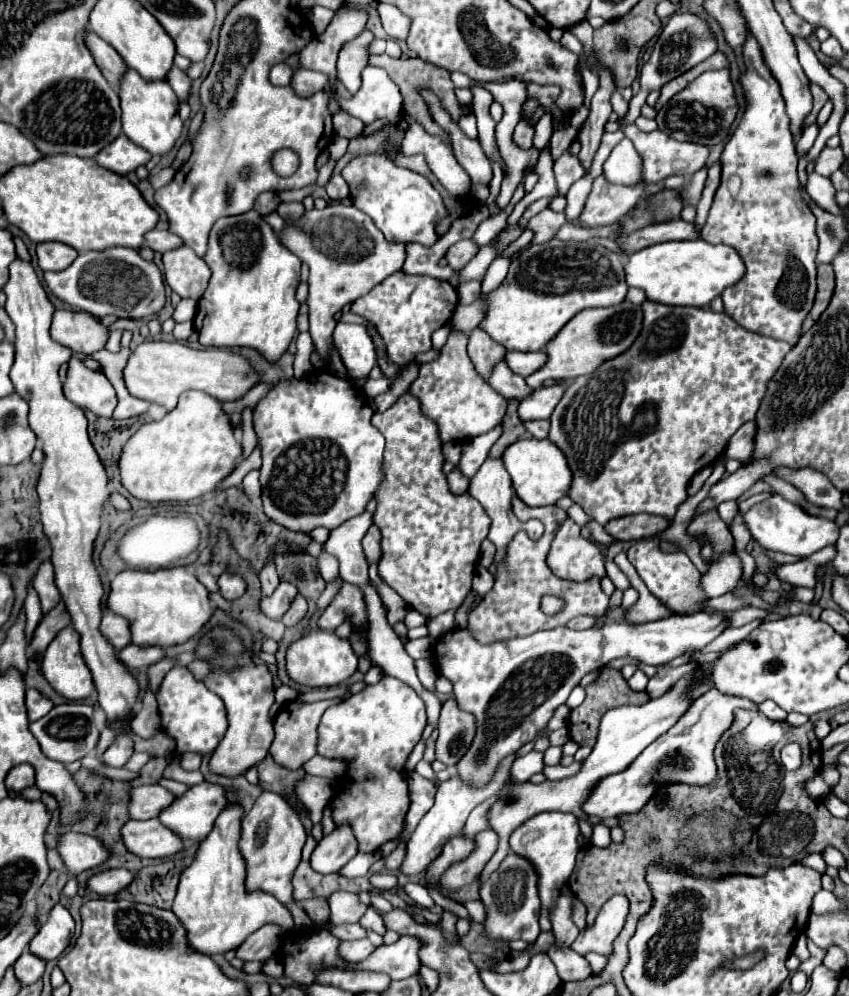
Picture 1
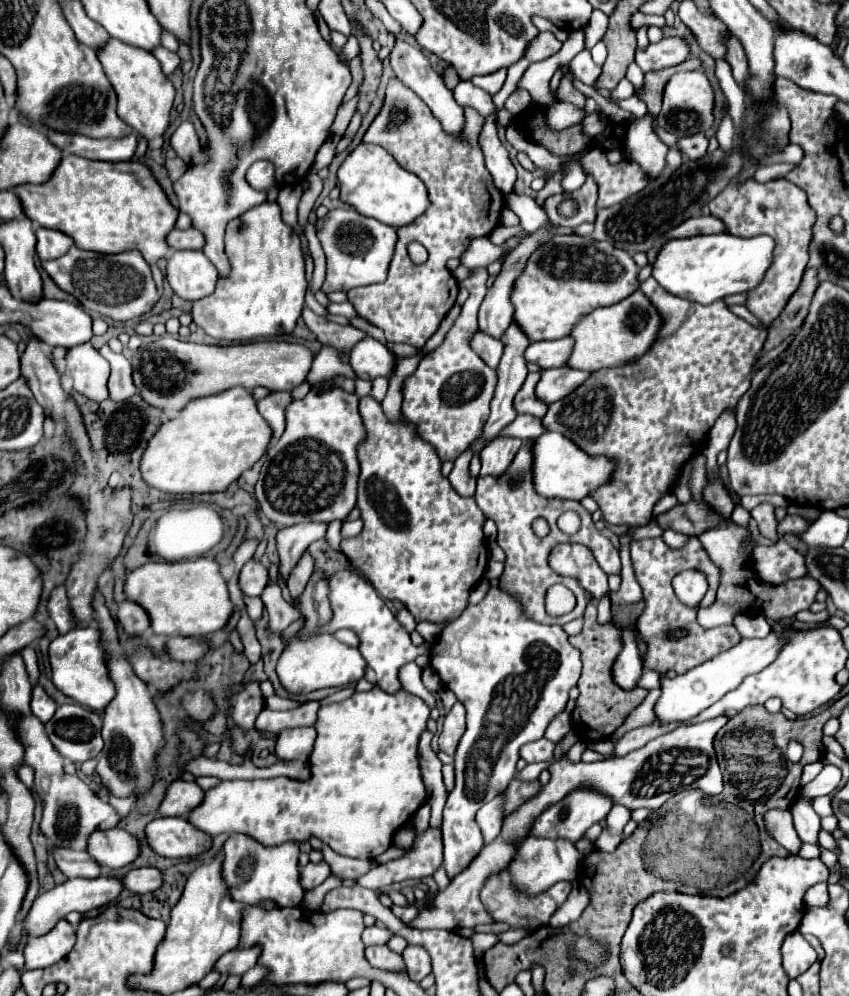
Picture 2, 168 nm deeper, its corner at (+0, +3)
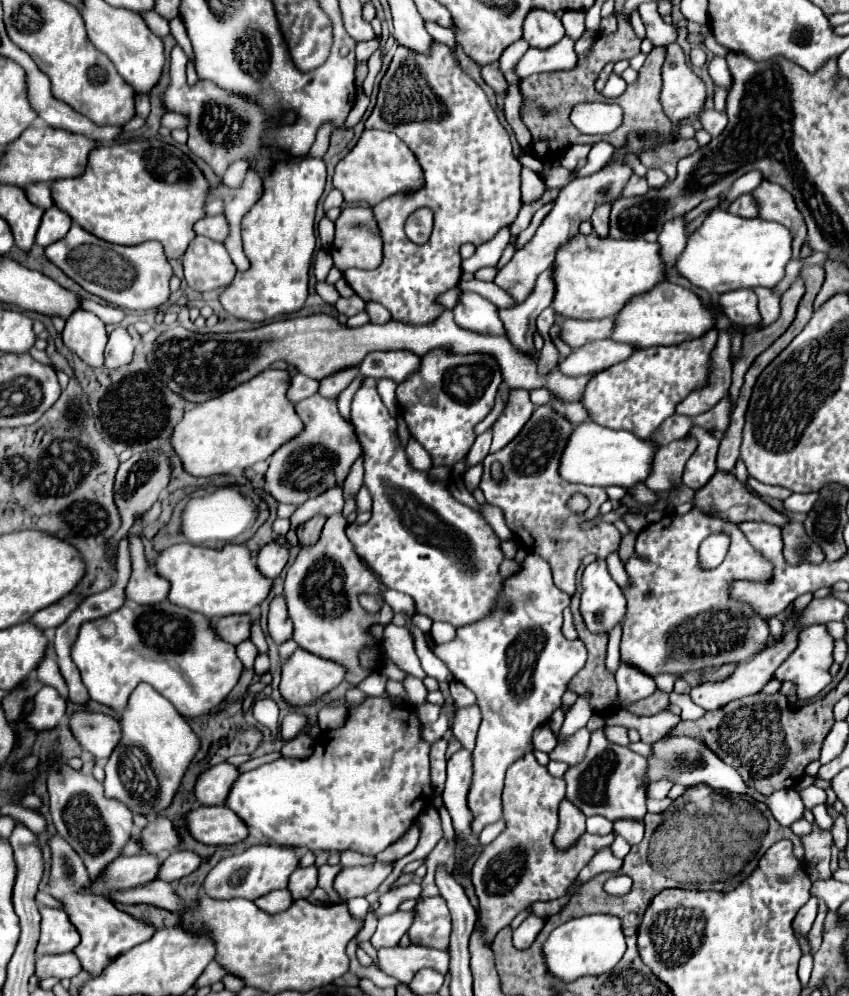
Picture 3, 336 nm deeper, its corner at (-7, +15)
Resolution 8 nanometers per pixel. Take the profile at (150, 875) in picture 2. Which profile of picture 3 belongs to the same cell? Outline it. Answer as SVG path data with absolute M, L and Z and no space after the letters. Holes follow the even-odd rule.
M176 850L172 852L162 864L158 872L158 880L172 882L182 876L188 876L188 872L194 872L200 866L200 856L188 850Z

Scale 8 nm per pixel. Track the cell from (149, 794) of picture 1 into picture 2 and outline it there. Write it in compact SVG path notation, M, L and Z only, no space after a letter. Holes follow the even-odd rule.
M177 780L167 788L167 796L159 808L159 816L187 816L205 798L205 790L197 782Z

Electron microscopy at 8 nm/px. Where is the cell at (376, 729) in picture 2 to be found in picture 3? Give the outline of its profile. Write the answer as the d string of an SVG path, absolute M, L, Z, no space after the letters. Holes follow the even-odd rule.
M384 692L378 698L364 698L364 702L348 706L348 714L346 714L344 726L330 730L330 736L328 736L328 732L320 734L320 738L318 738L318 742L314 746L314 754L310 758L306 758L306 760L278 758L278 760L274 760L270 764L264 764L264 766L256 768L256 770L240 774L238 780L234 782L234 786L230 788L224 806L230 808L232 812L238 812L238 816L246 822L248 828L260 830L266 838L270 838L278 846L310 848L312 852L320 852L320 850L330 850L330 852L338 850L338 852L342 852L342 850L348 848L348 850L354 850L354 852L360 852L360 854L366 854L366 856L376 856L386 846L396 842L408 830L408 826L418 818L418 814L432 802L434 786L430 782L430 758L428 758L428 754L430 754L430 744L422 738L422 722L418 720L416 712L412 708L408 708L408 706L394 704L390 700L390 696Z

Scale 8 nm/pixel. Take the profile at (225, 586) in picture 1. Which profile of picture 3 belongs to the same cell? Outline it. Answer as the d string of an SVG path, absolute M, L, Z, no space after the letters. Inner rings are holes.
M276 542L262 546L256 556L256 566L258 566L260 574L268 576L270 580L274 580L282 572L286 562L288 562L288 548L280 546Z

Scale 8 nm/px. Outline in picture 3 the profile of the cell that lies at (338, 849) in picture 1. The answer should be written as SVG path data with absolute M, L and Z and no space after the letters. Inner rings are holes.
M318 866L296 868L288 882L288 890L292 892L294 900L308 898L316 886L318 886Z

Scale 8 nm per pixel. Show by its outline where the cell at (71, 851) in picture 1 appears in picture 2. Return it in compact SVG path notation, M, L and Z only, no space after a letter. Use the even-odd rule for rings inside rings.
M113 828L109 832L93 832L89 838L89 854L105 868L125 868L141 854L141 844L137 836L125 832L123 828Z

